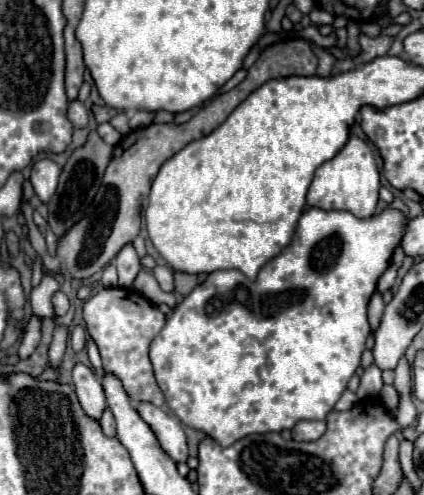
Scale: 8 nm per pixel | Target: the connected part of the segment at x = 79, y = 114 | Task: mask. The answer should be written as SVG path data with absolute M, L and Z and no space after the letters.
M77 99L69 103L69 121L73 123L75 129L87 127L87 109L85 109L83 103L77 101Z

